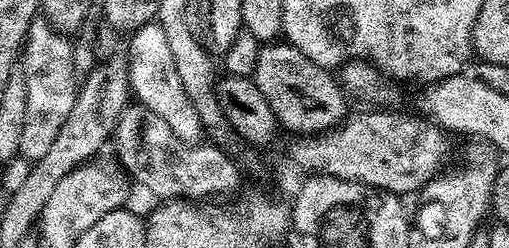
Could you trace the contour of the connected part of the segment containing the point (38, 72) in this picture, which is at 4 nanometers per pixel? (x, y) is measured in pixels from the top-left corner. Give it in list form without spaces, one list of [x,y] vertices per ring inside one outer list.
[[[45,18],[33,20],[25,44],[20,49],[20,75],[28,90],[28,102],[24,106],[24,127],[20,133],[18,155],[35,162],[44,158],[44,154],[51,149],[60,126],[67,121],[77,98],[79,83],[74,82],[76,73],[71,37],[51,28],[49,20]]]

